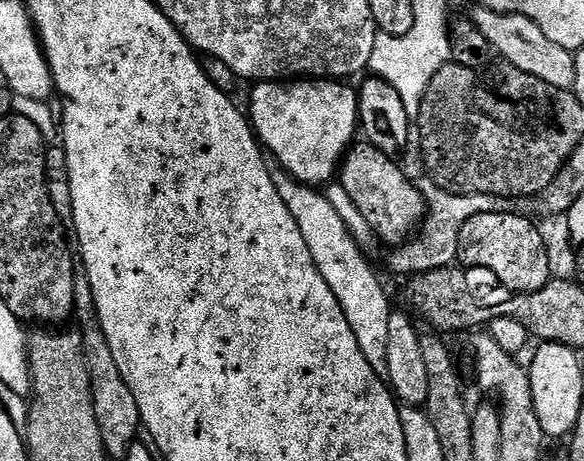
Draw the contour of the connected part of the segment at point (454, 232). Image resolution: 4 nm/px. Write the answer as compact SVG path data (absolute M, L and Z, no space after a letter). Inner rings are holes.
M429 179L423 181L420 188L426 200L426 219L422 223L420 235L393 250L394 254L390 257L390 269L394 273L417 275L451 268L458 261L460 231L464 223L468 223L468 219L476 215L504 213L508 209L508 201L505 197L495 197L492 193L473 193L466 197L463 193L450 193Z

